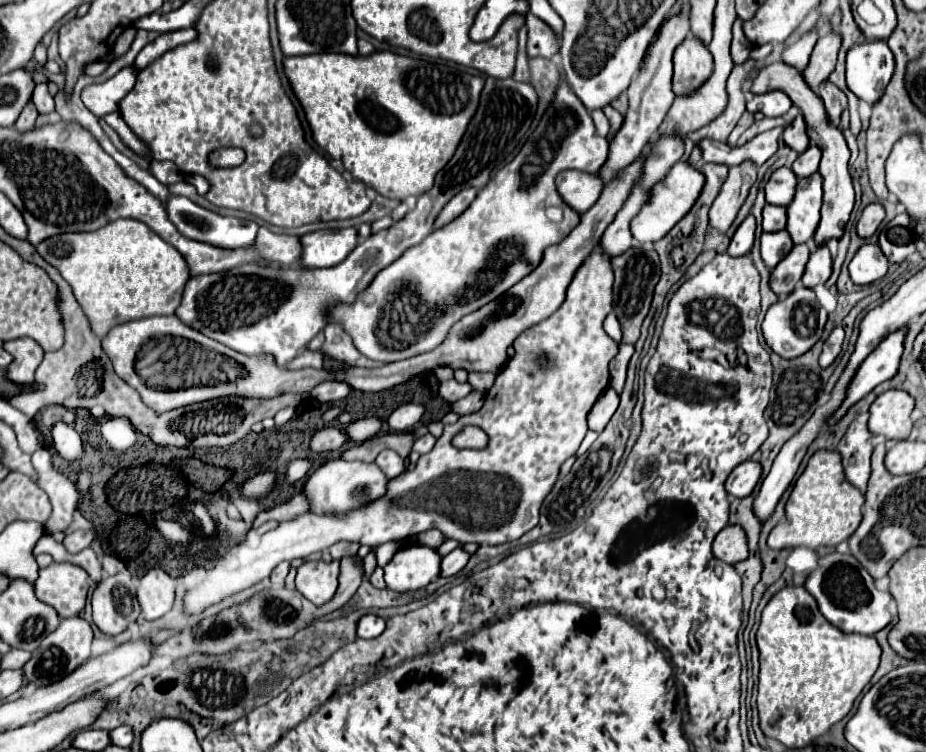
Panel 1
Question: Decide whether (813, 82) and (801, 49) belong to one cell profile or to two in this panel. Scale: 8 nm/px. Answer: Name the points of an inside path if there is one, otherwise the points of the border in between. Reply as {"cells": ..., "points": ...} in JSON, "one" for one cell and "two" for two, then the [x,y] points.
{"cells":"two","points":[[801,72],[809,64],[813,49],[815,48],[817,41],[819,40],[821,32]]}

